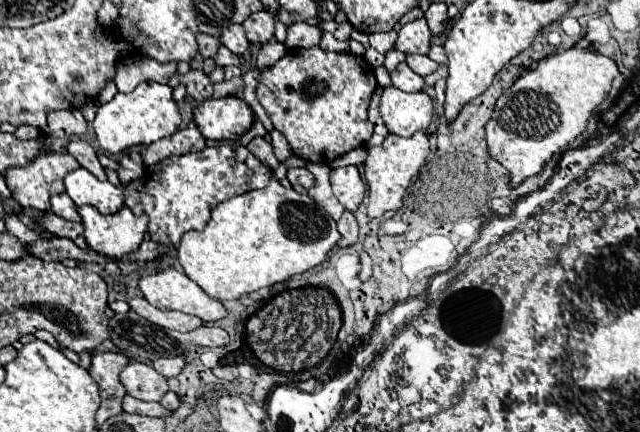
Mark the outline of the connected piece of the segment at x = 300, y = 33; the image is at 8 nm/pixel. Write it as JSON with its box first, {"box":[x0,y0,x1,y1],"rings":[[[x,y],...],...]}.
{"box":[285,22,321,48],"rings":[[[299,22],[299,24],[289,26],[285,46],[287,48],[311,48],[319,44],[319,38],[321,38],[321,30],[317,26]]]}

